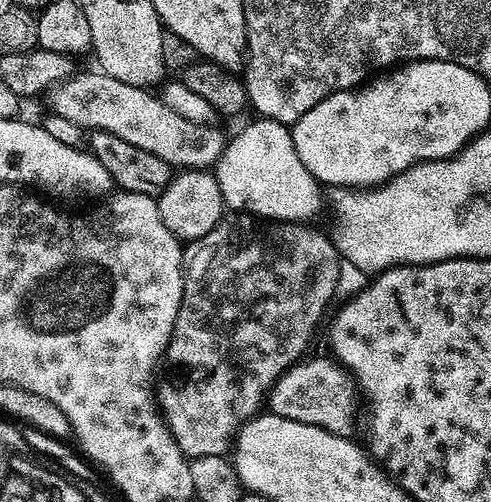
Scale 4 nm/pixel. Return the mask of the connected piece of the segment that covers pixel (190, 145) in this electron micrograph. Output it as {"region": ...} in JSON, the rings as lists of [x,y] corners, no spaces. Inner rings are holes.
{"region":[[[79,73],[60,84],[50,96],[53,111],[82,129],[113,133],[113,137],[121,137],[121,141],[129,141],[129,145],[137,145],[137,149],[161,157],[161,161],[173,169],[211,169],[219,162],[229,139],[218,131],[218,126],[185,121],[185,117],[173,113],[158,94],[150,95],[148,88],[134,87],[102,73],[94,74]]]}

